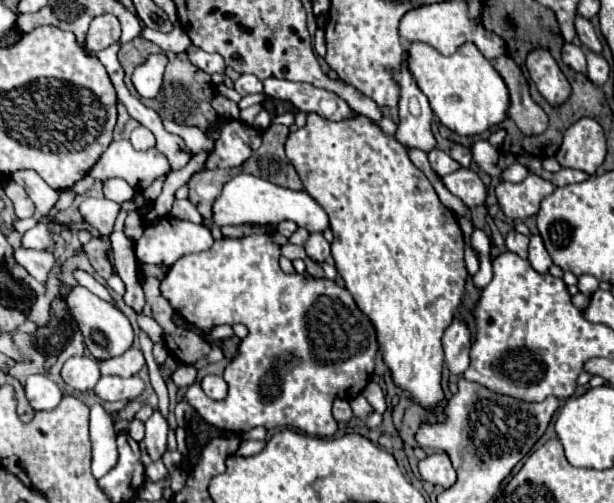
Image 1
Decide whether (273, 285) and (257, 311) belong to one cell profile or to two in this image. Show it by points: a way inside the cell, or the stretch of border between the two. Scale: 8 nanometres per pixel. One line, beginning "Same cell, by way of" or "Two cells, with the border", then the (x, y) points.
Same cell, by way of (255, 310)

